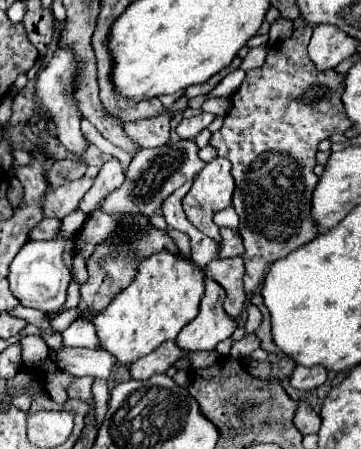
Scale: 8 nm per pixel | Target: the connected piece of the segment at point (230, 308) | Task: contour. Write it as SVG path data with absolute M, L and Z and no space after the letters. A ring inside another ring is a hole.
M231 257L231 259L215 259L207 265L207 275L215 279L225 291L225 311L231 317L241 315L243 303L245 303L245 291L243 291L243 257Z

